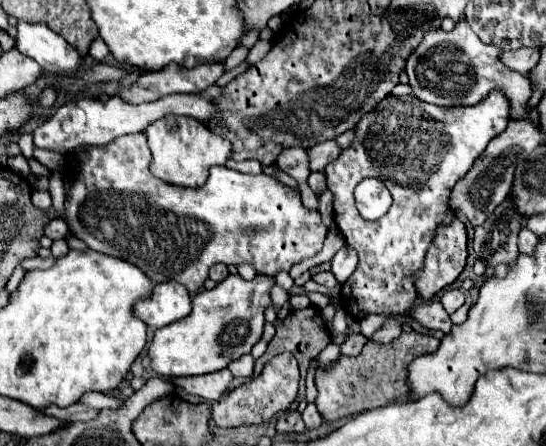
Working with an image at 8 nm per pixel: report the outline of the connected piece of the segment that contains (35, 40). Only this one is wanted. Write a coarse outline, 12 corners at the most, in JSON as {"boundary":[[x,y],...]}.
{"boundary":[[19,21],[17,49],[49,73],[75,73],[83,57],[47,25]]}

